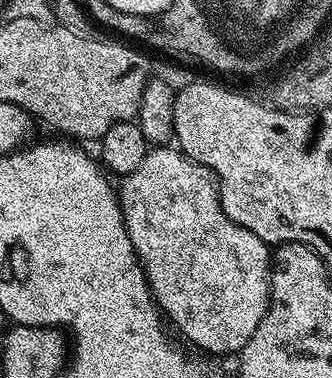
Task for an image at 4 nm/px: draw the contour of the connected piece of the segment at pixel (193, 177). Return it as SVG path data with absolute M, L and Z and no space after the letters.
M171 145L149 149L146 160L142 160L142 164L138 164L138 168L134 168L134 172L123 175L121 182L124 183L119 183L118 197L124 223L130 232L130 240L134 244L136 254L140 257L140 263L146 272L148 282L152 286L152 292L156 295L156 301L161 311L166 315L167 321L173 327L176 325L180 329L181 336L179 335L179 337L185 343L193 342L197 346L197 348L195 347L197 351L205 350L205 352L200 351L205 355L239 355L245 344L250 340L250 336L254 336L254 331L258 328L258 324L262 324L262 316L266 316L268 303L272 300L272 259L268 243L263 242L258 236L254 236L254 232L234 224L234 220L230 220L230 216L226 216L226 212L220 206L220 187L212 171L206 169L202 164L190 160L180 149L173 148Z

